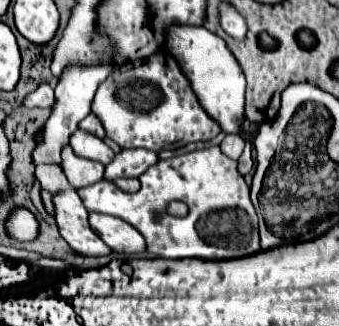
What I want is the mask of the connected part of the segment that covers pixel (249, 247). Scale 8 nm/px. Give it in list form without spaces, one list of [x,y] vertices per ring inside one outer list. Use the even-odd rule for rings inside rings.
[[[219,147],[157,161],[141,175],[141,189],[133,195],[119,191],[111,181],[93,183],[77,193],[88,211],[107,213],[133,225],[145,237],[147,251],[155,257],[221,261],[259,251],[257,213],[249,199],[249,185],[239,173],[237,161],[223,155]],[[171,201],[183,201],[189,213],[185,217],[167,213]]]

